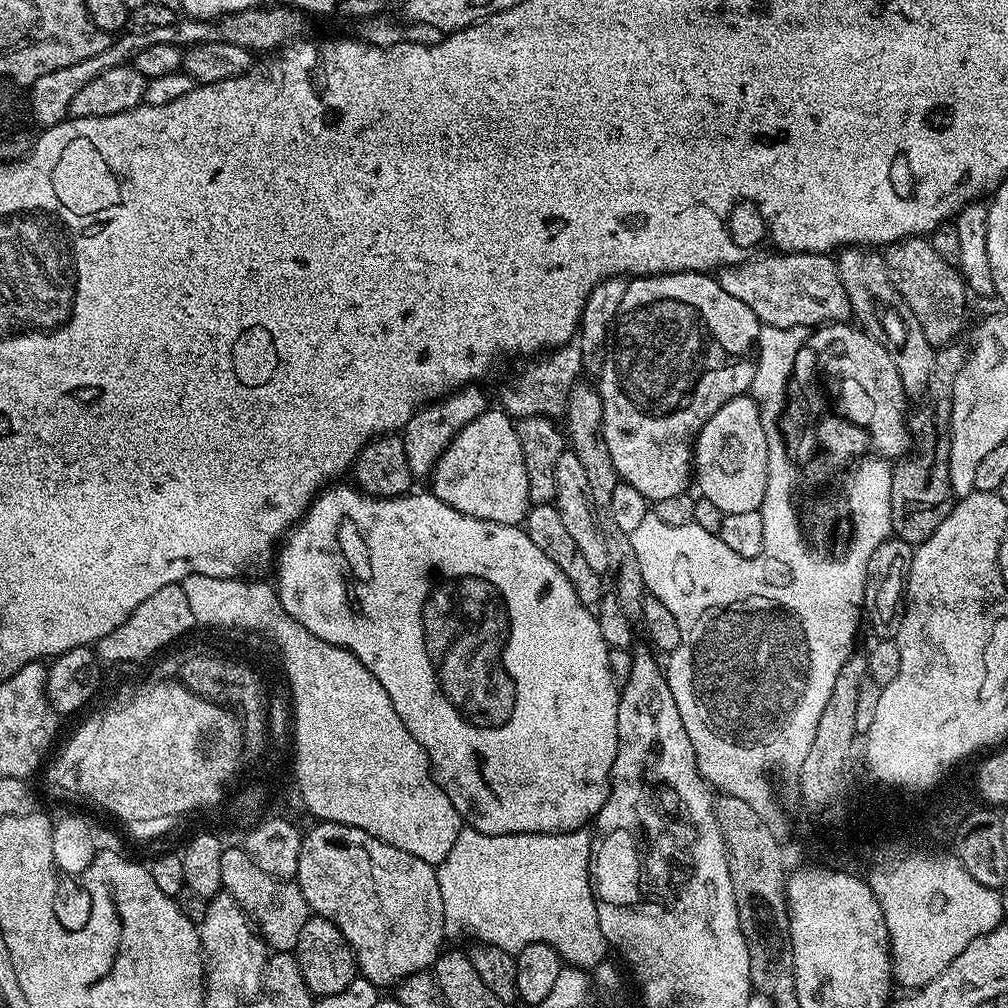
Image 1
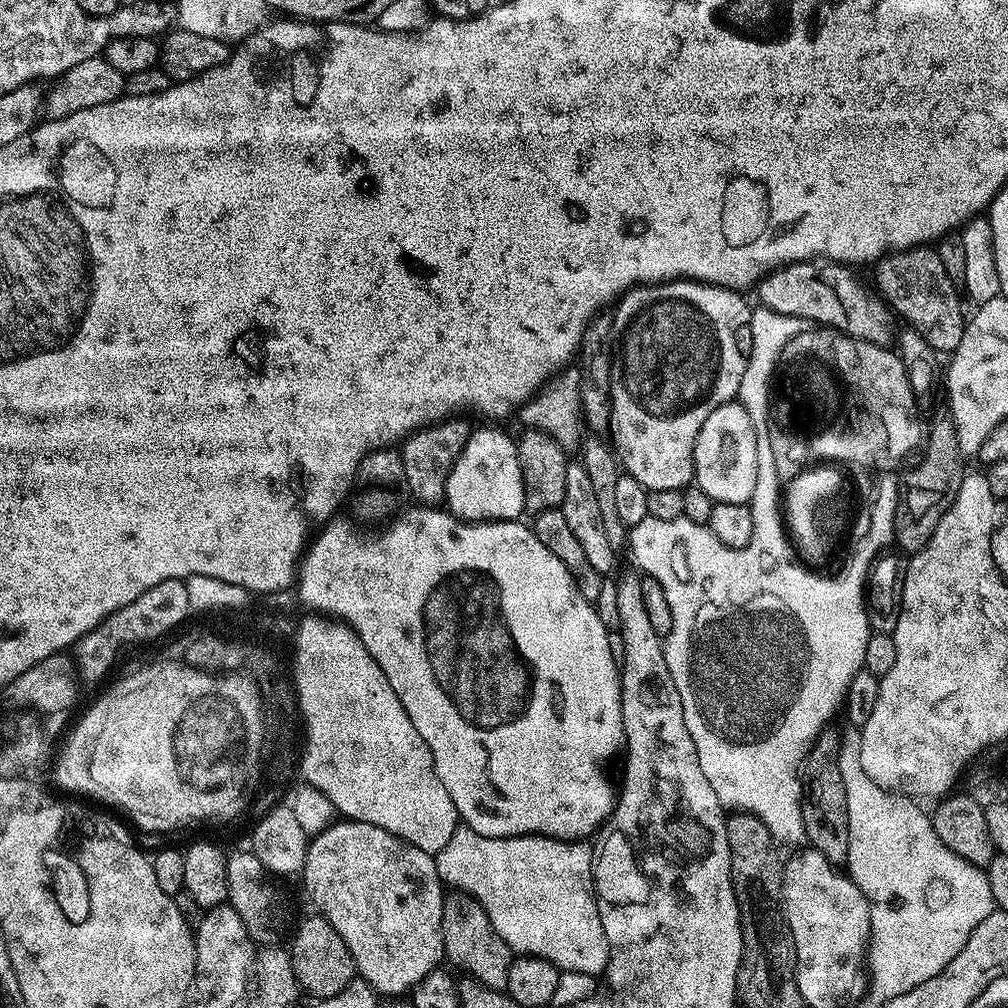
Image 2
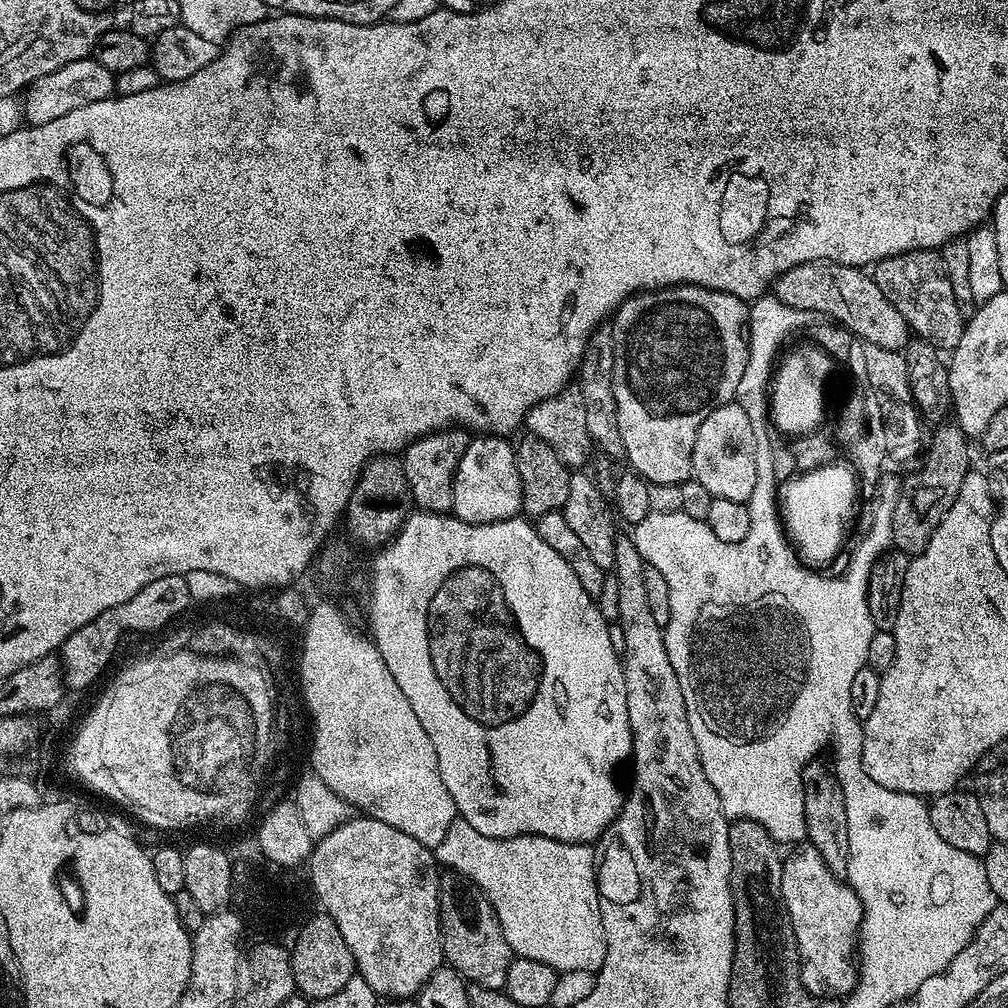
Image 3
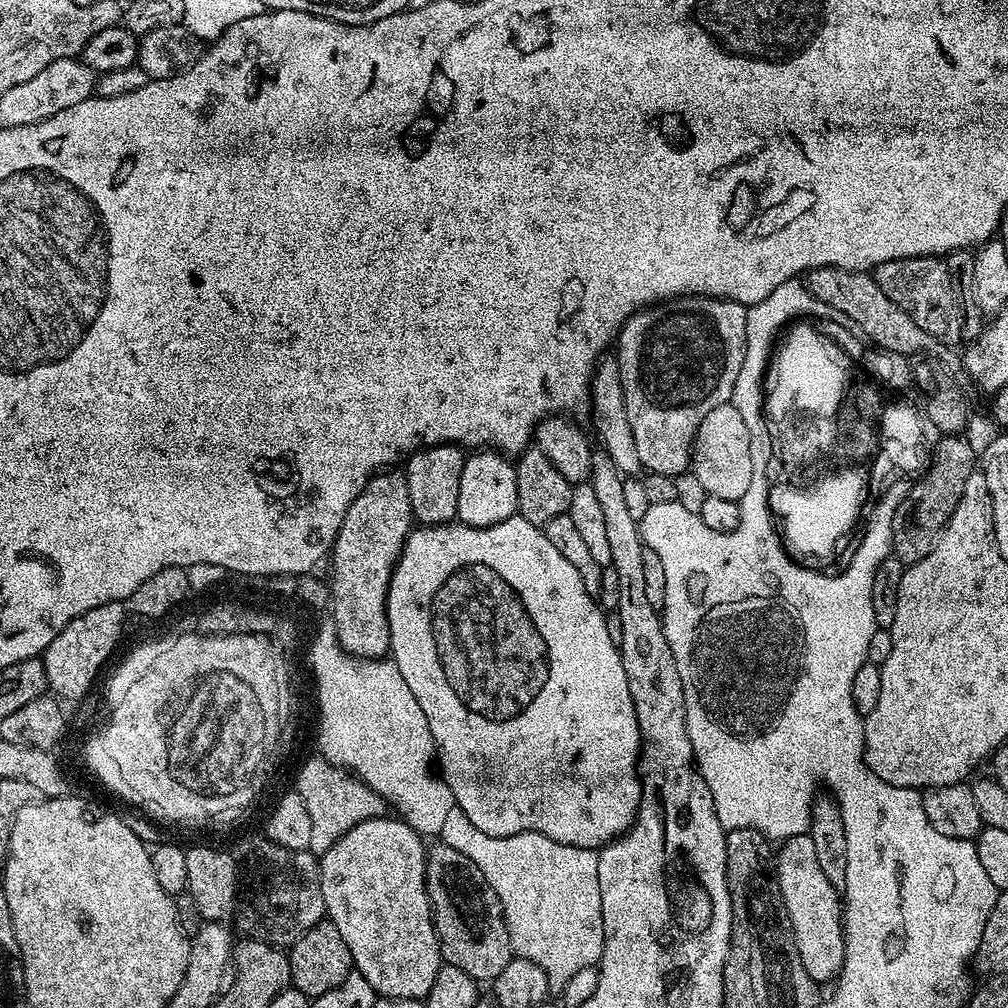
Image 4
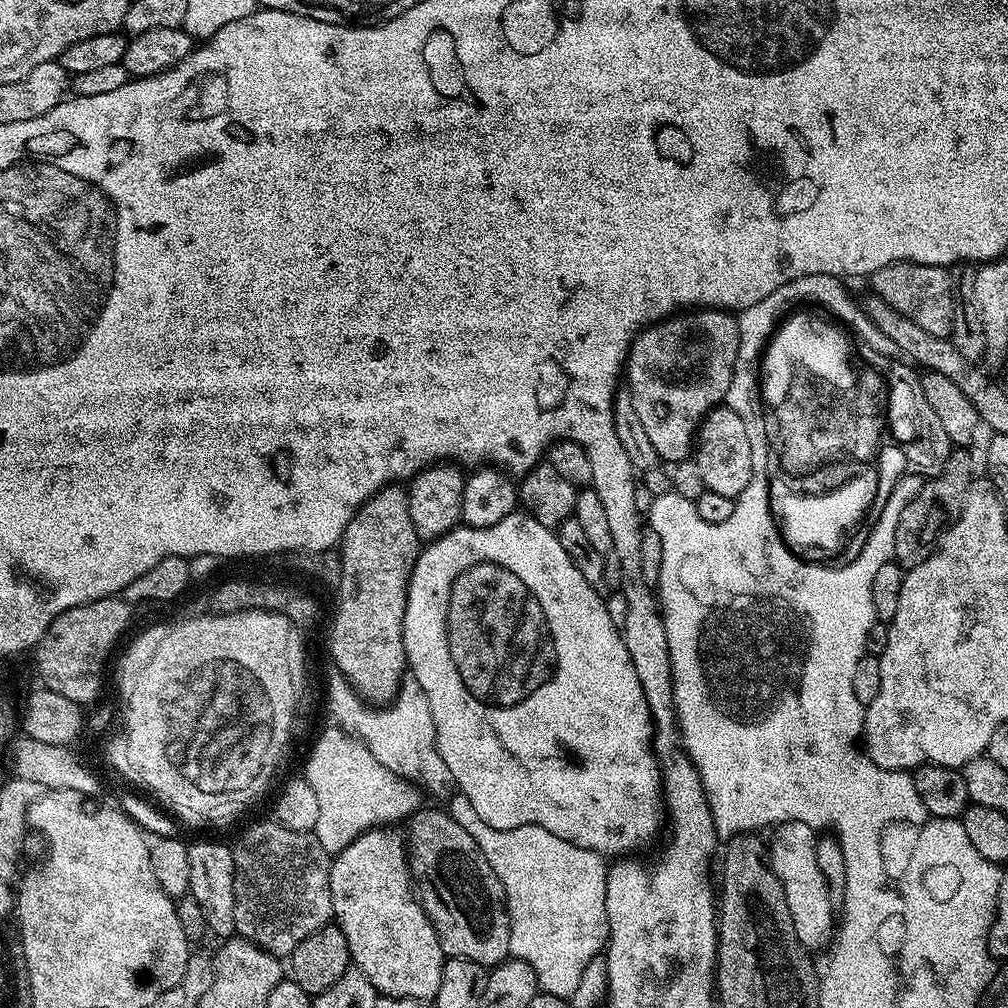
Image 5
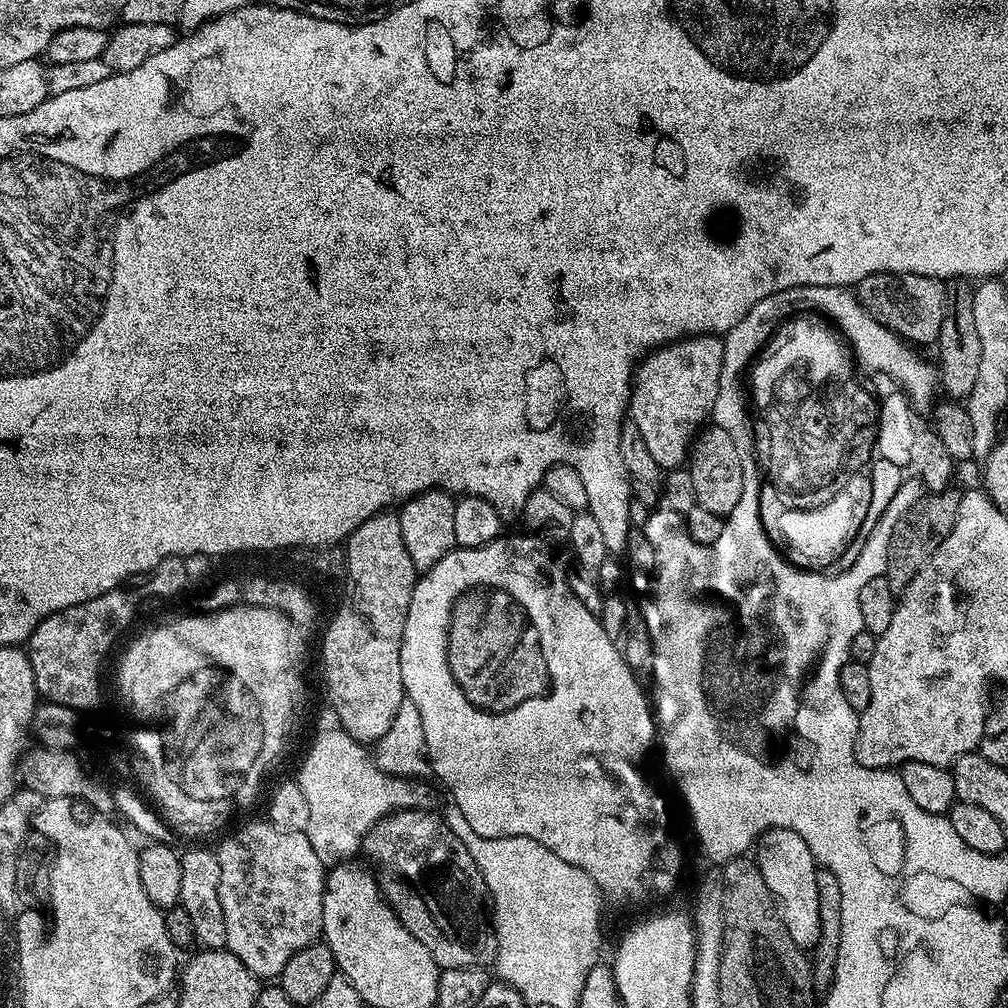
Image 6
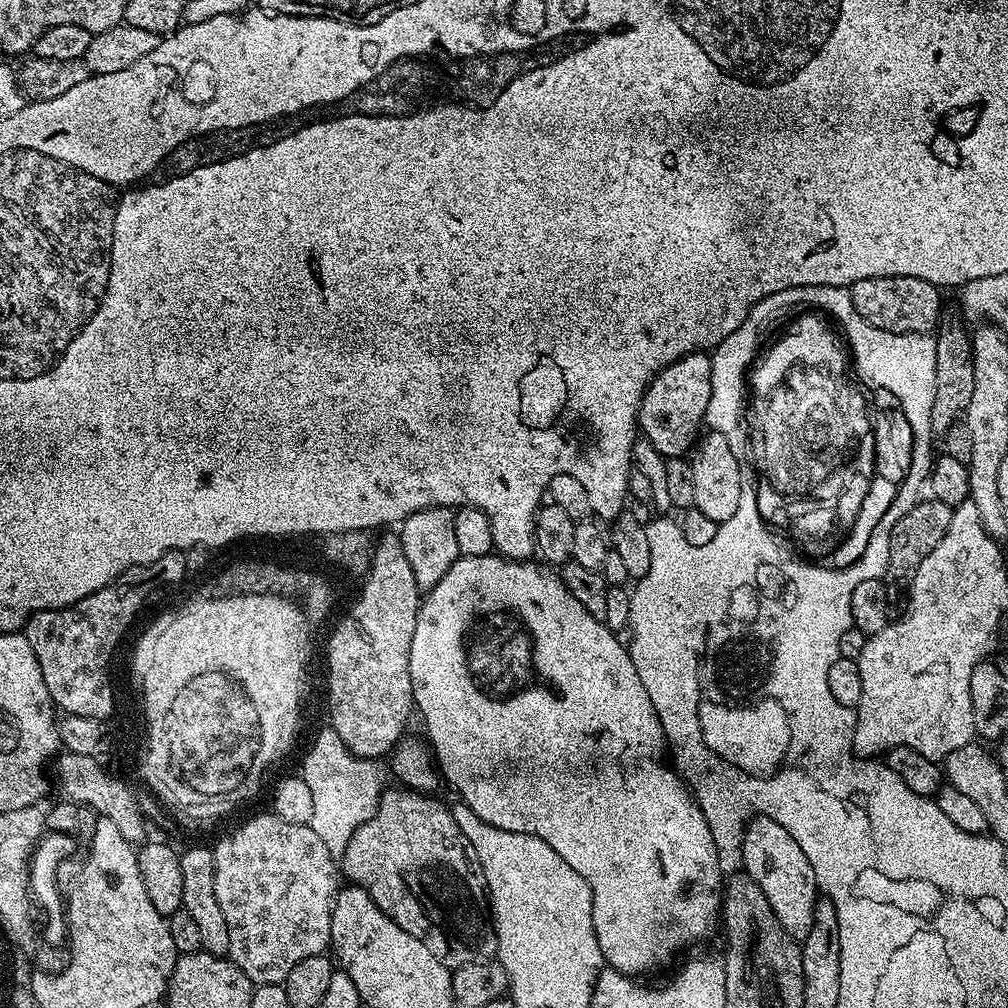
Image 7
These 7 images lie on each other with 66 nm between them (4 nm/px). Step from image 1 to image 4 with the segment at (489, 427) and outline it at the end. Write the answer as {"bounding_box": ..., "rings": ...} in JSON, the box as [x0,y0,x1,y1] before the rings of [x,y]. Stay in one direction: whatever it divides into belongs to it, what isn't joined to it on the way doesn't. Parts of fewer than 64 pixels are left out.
{"bounding_box":[456,450,518,528],"rings":[[[476,450],[465,459],[462,466],[462,478],[458,482],[458,514],[456,520],[468,524],[472,528],[489,528],[495,524],[506,522],[517,515],[518,482],[513,461],[507,455],[496,450]]]}

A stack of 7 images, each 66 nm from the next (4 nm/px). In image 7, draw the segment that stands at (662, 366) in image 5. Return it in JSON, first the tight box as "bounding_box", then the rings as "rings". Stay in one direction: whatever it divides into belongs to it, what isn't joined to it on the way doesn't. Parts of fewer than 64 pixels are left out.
{"bounding_box":[638,351,711,457],"rings":[[[703,351],[690,352],[681,360],[663,368],[648,383],[648,389],[644,391],[644,401],[640,404],[638,428],[643,439],[645,436],[652,443],[653,450],[661,452],[661,457],[684,456],[693,447],[701,431],[699,428],[704,424],[706,406],[710,400],[711,373],[711,355]]]}

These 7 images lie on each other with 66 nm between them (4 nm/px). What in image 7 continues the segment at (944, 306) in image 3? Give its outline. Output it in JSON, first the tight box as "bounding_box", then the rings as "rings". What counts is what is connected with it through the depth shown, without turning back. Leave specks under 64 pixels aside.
{"bounding_box":[850,276,941,334],"rings":[[[879,276],[862,278],[850,285],[854,310],[874,326],[894,334],[910,334],[933,331],[932,327],[940,320],[941,289],[922,278],[909,276]]]}

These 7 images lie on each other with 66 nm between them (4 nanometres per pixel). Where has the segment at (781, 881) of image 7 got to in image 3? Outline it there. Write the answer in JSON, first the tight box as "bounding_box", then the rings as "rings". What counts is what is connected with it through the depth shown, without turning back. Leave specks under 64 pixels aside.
{"bounding_box":[782,847,864,998],"rings":[[[793,847],[793,852],[784,856],[782,866],[782,898],[800,946],[800,977],[813,998],[843,998],[856,987],[858,979],[858,941],[864,907],[856,891],[822,862],[818,850],[803,847]]]}

